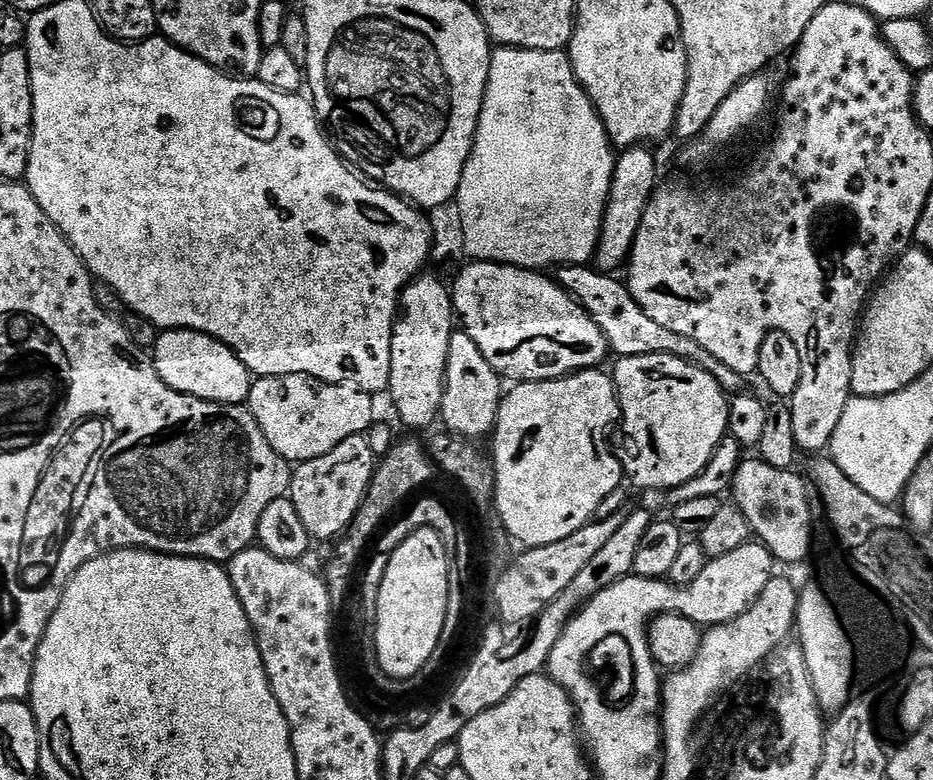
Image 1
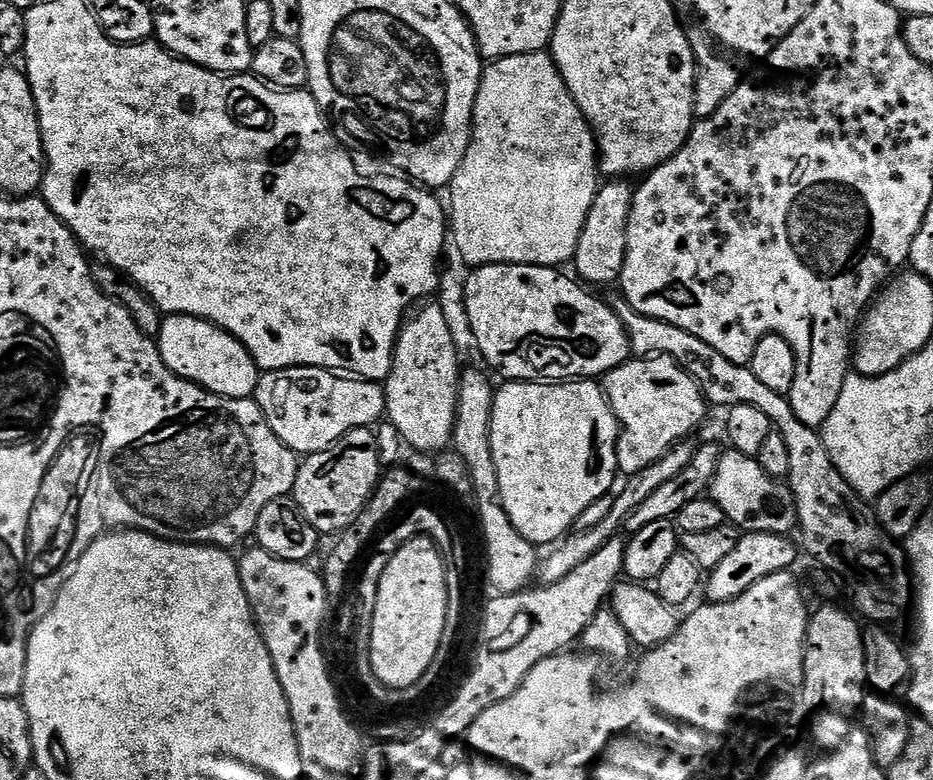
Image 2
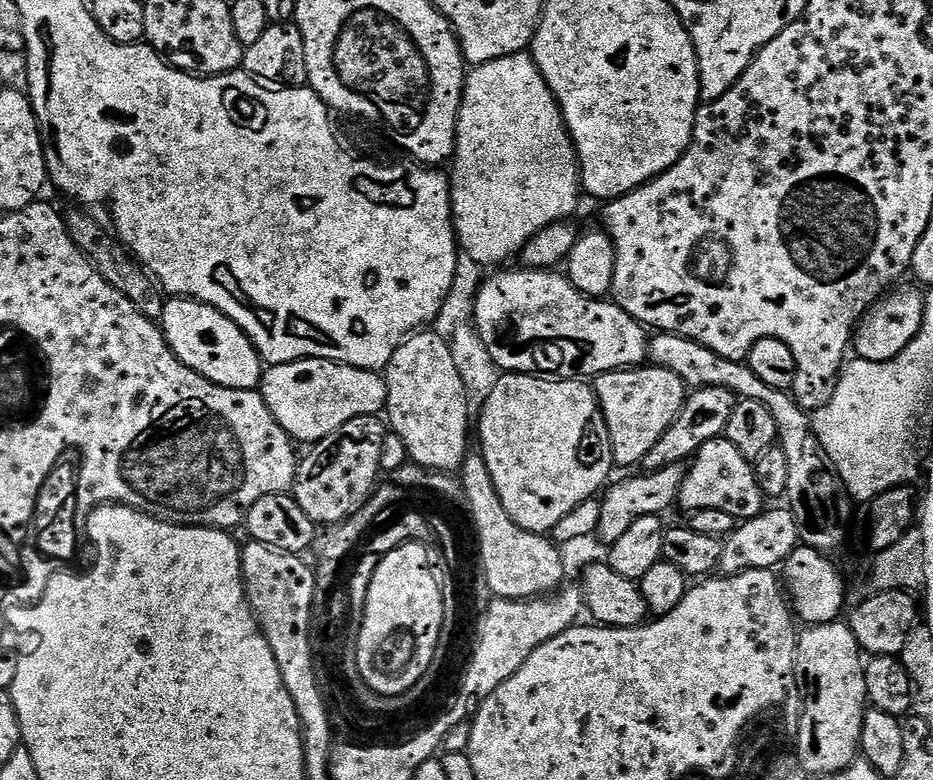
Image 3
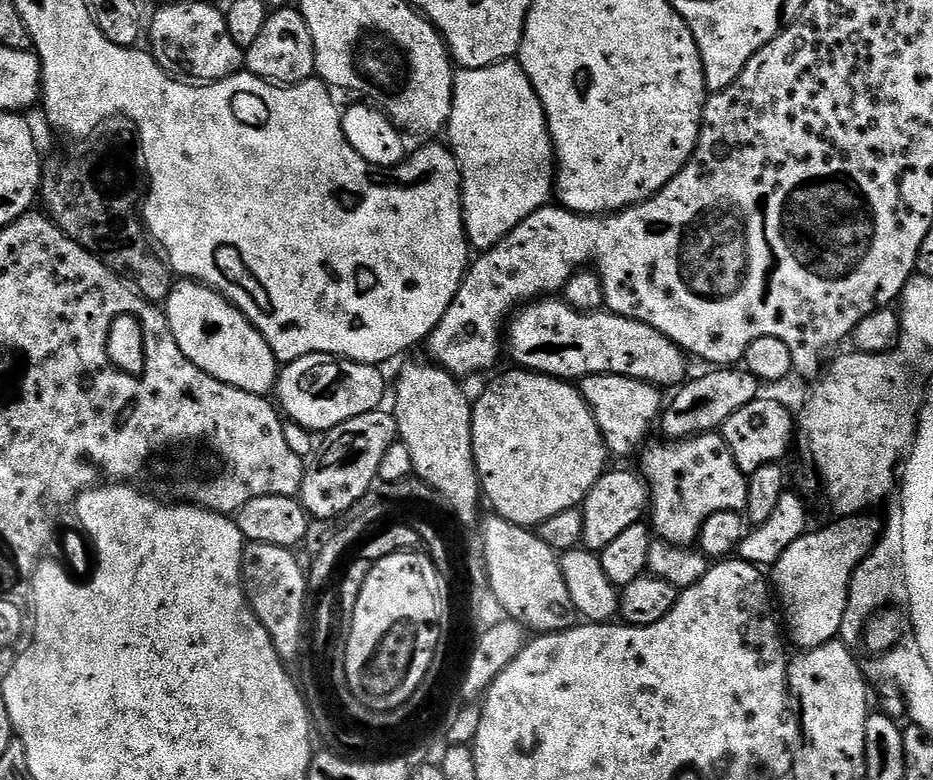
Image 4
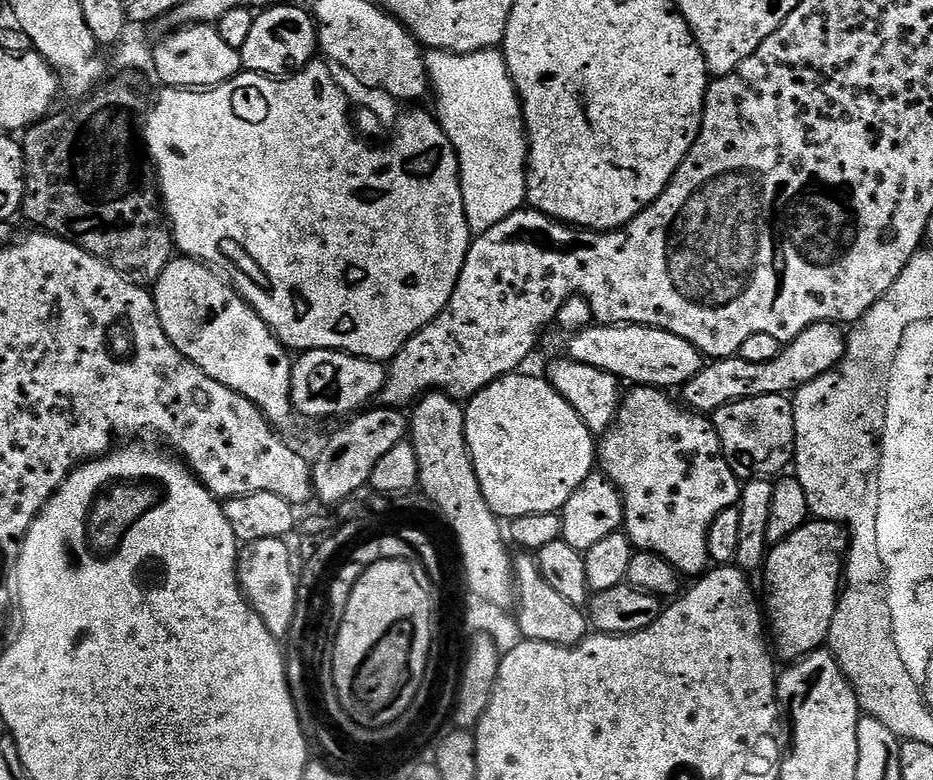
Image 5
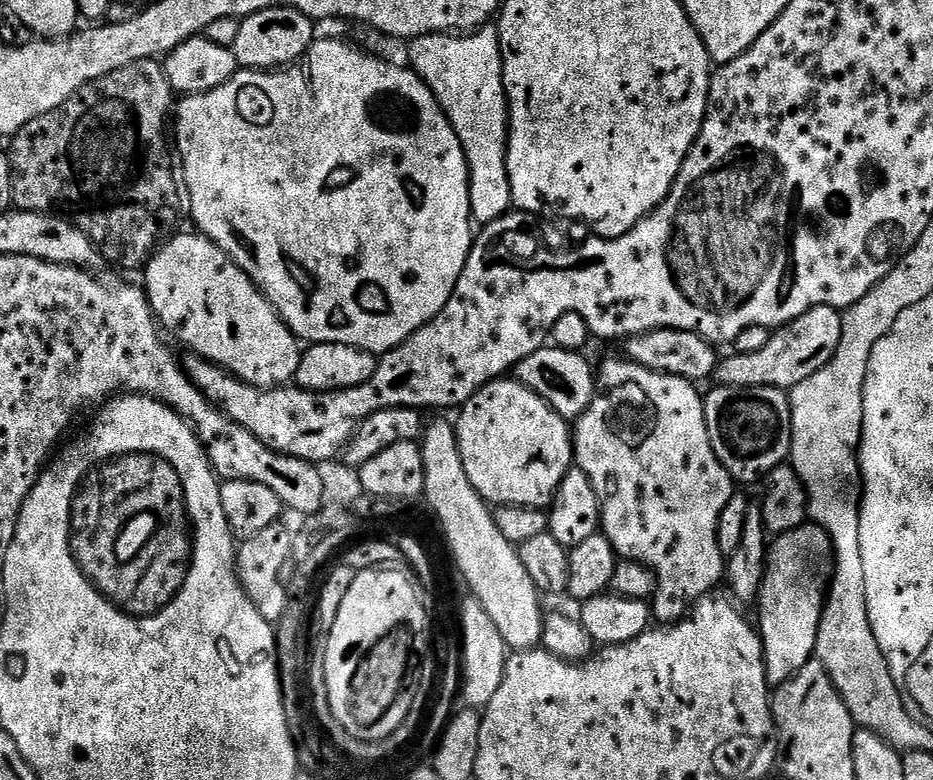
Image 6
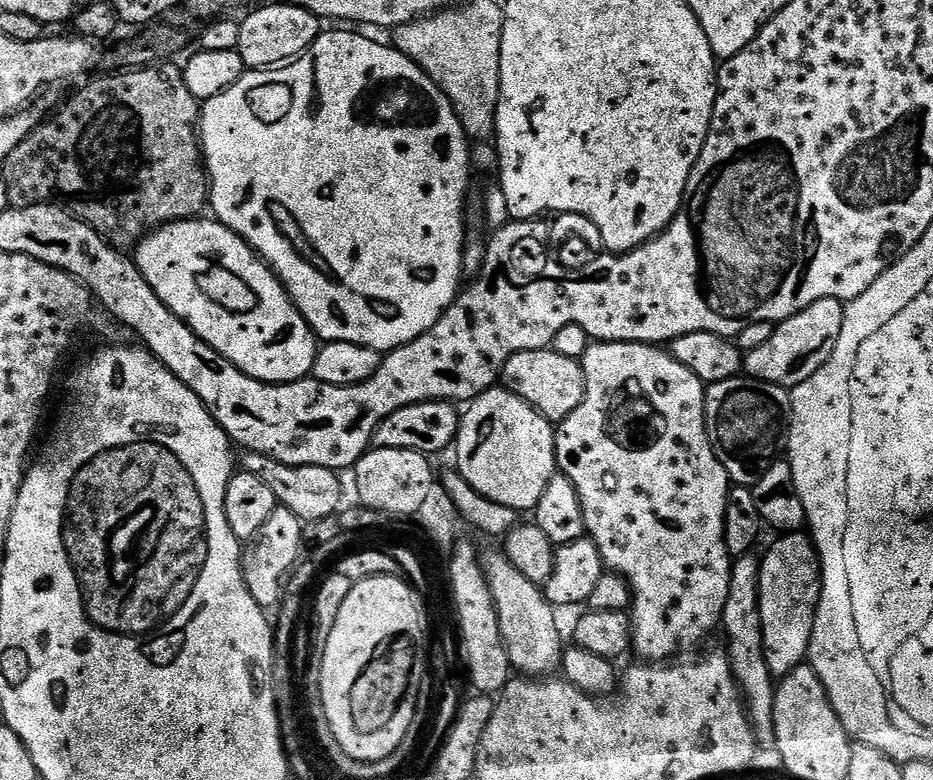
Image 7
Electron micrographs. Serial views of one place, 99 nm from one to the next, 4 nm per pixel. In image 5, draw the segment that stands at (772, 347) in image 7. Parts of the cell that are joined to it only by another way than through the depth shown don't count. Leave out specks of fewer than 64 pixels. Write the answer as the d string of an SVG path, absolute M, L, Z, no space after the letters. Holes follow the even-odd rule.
M820 322L798 334L796 340L787 341L781 347L778 358L770 362L746 362L739 355L730 356L727 360L712 360L705 363L700 372L690 378L690 382L684 384L683 403L691 411L711 414L730 402L755 396L795 393L796 389L806 386L806 382L826 374L826 370L830 370L844 357L845 339L846 332L841 325Z

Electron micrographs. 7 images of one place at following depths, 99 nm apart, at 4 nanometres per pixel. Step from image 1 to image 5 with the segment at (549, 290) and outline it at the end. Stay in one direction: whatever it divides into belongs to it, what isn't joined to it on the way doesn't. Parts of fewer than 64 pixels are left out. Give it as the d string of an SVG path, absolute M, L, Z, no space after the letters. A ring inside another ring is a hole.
M626 324L623 326L593 326L584 332L577 332L571 337L567 355L573 360L582 362L586 366L594 366L598 370L627 382L632 386L645 388L659 388L661 390L683 389L694 374L698 374L702 367L702 354L686 338L678 338L678 334L670 334L661 328L650 328L647 324Z

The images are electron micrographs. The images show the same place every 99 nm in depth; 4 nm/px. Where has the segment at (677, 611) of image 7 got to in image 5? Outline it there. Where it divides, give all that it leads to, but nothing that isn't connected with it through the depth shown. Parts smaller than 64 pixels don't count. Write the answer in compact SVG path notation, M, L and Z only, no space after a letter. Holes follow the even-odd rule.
M636 386L631 389L632 393L625 395L620 402L620 410L616 414L616 421L612 424L607 432L603 433L598 440L598 468L603 475L620 492L620 497L624 499L624 535L630 538L633 549L642 552L653 552L662 558L666 558L666 562L670 562L670 566L674 566L681 577L696 578L701 575L709 567L708 558L708 535L710 534L710 526L714 522L714 518L718 518L718 514L722 514L722 510L737 507L740 499L740 489L742 482L730 470L730 466L724 457L724 451L720 445L718 434L714 430L711 419L707 415L691 410L685 410L679 403L675 404L671 400L667 391L659 388L645 388Z

